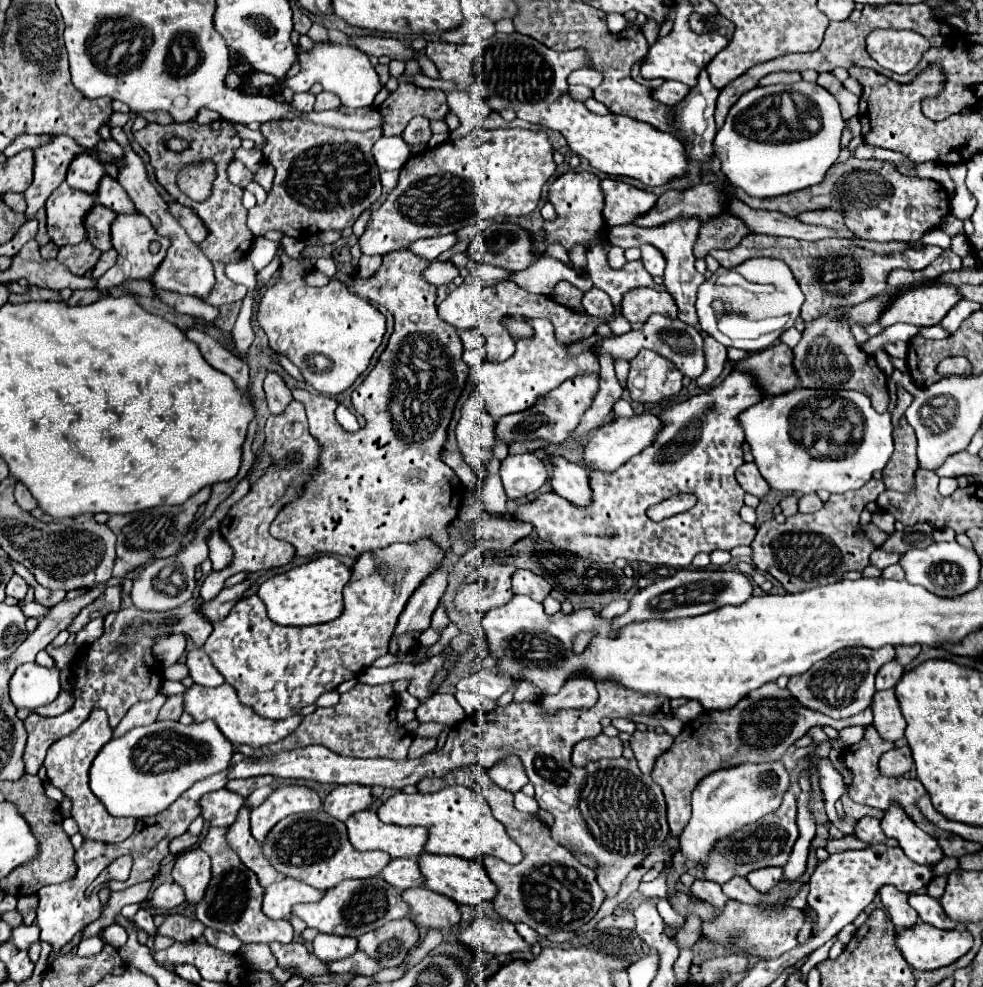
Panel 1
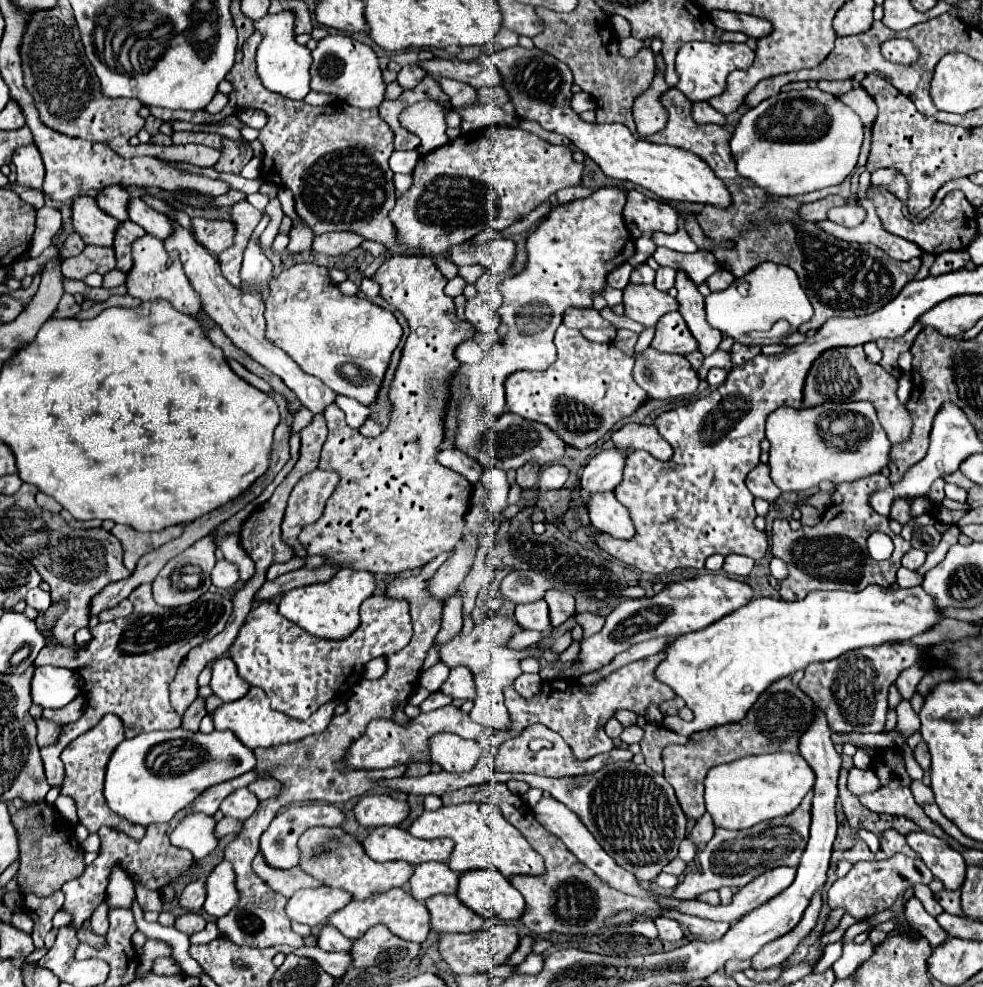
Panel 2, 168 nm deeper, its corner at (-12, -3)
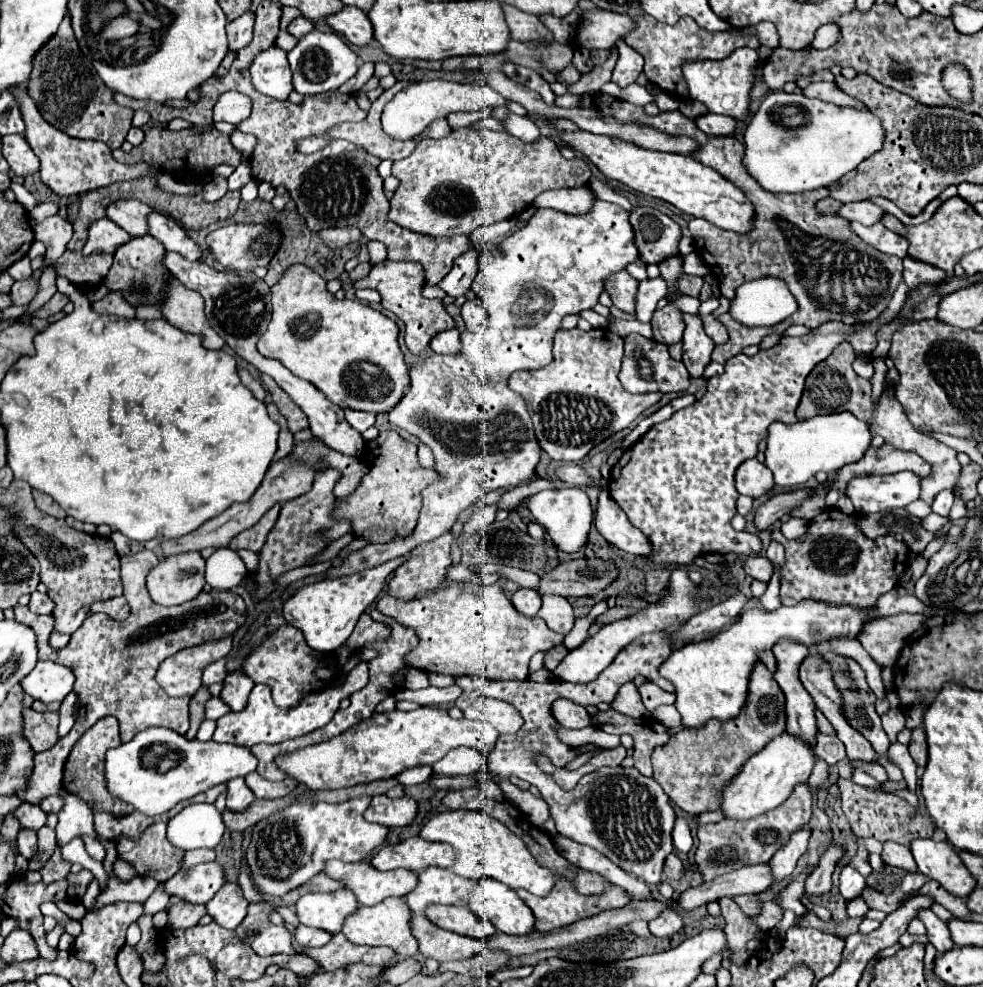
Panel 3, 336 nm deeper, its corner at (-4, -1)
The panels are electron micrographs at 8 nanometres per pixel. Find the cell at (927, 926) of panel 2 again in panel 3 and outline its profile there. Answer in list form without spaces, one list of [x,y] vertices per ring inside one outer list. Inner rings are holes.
[[[920,910],[918,918],[926,924],[930,944],[936,948],[938,954],[944,954],[944,952],[948,952],[948,950],[952,950],[956,946],[952,942],[952,938],[950,938],[950,932],[948,932],[946,922],[942,922],[932,910]]]

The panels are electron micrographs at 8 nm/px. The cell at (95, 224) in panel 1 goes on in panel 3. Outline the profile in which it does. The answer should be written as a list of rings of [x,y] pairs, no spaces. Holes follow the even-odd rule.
[[[150,234],[146,238],[132,238],[128,244],[120,246],[120,250],[116,250],[112,270],[108,272],[104,286],[110,292],[120,292],[122,298],[134,308],[144,306],[144,304],[162,306],[166,284],[172,278],[172,274],[164,266],[164,254],[166,254],[166,248]]]

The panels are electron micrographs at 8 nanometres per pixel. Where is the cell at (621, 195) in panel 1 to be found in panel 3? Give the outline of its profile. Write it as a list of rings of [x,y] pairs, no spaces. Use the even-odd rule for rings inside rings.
[[[640,206],[632,210],[630,224],[634,228],[640,260],[646,264],[660,264],[678,254],[682,230],[666,214],[650,206]]]

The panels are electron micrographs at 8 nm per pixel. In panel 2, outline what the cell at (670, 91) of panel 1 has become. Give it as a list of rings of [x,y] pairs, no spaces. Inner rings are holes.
[[[692,102],[692,116],[698,124],[724,124],[724,116],[708,102]]]

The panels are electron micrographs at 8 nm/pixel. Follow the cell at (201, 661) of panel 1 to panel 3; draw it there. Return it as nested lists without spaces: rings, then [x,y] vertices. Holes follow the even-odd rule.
[[[232,672],[228,674],[228,678],[224,680],[224,690],[220,694],[220,698],[234,710],[234,712],[240,712],[246,708],[248,704],[248,694],[250,690],[254,688],[254,682],[242,674],[242,672]]]

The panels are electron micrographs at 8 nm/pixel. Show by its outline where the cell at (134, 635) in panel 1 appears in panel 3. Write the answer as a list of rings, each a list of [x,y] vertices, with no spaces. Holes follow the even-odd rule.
[[[142,550],[132,556],[122,556],[122,584],[124,596],[132,608],[128,620],[118,622],[106,614],[90,614],[80,630],[70,638],[70,644],[62,650],[52,650],[48,644],[50,636],[50,616],[38,616],[28,610],[28,606],[16,606],[16,622],[30,626],[38,638],[38,660],[52,660],[72,668],[76,676],[74,692],[78,696],[78,718],[70,734],[58,740],[50,750],[34,754],[34,770],[28,786],[16,796],[24,802],[38,804],[42,798],[58,794],[62,786],[62,772],[66,758],[78,738],[92,728],[100,718],[114,716],[120,722],[122,742],[130,742],[138,732],[150,726],[164,726],[178,734],[188,732],[188,704],[190,696],[172,698],[154,680],[158,666],[176,652],[206,642],[216,642],[226,636],[236,634],[236,630],[246,622],[246,604],[238,596],[238,614],[236,614],[236,596],[234,592],[200,592],[194,600],[164,608],[152,602],[146,590],[146,576],[158,564],[158,556],[150,550]]]

